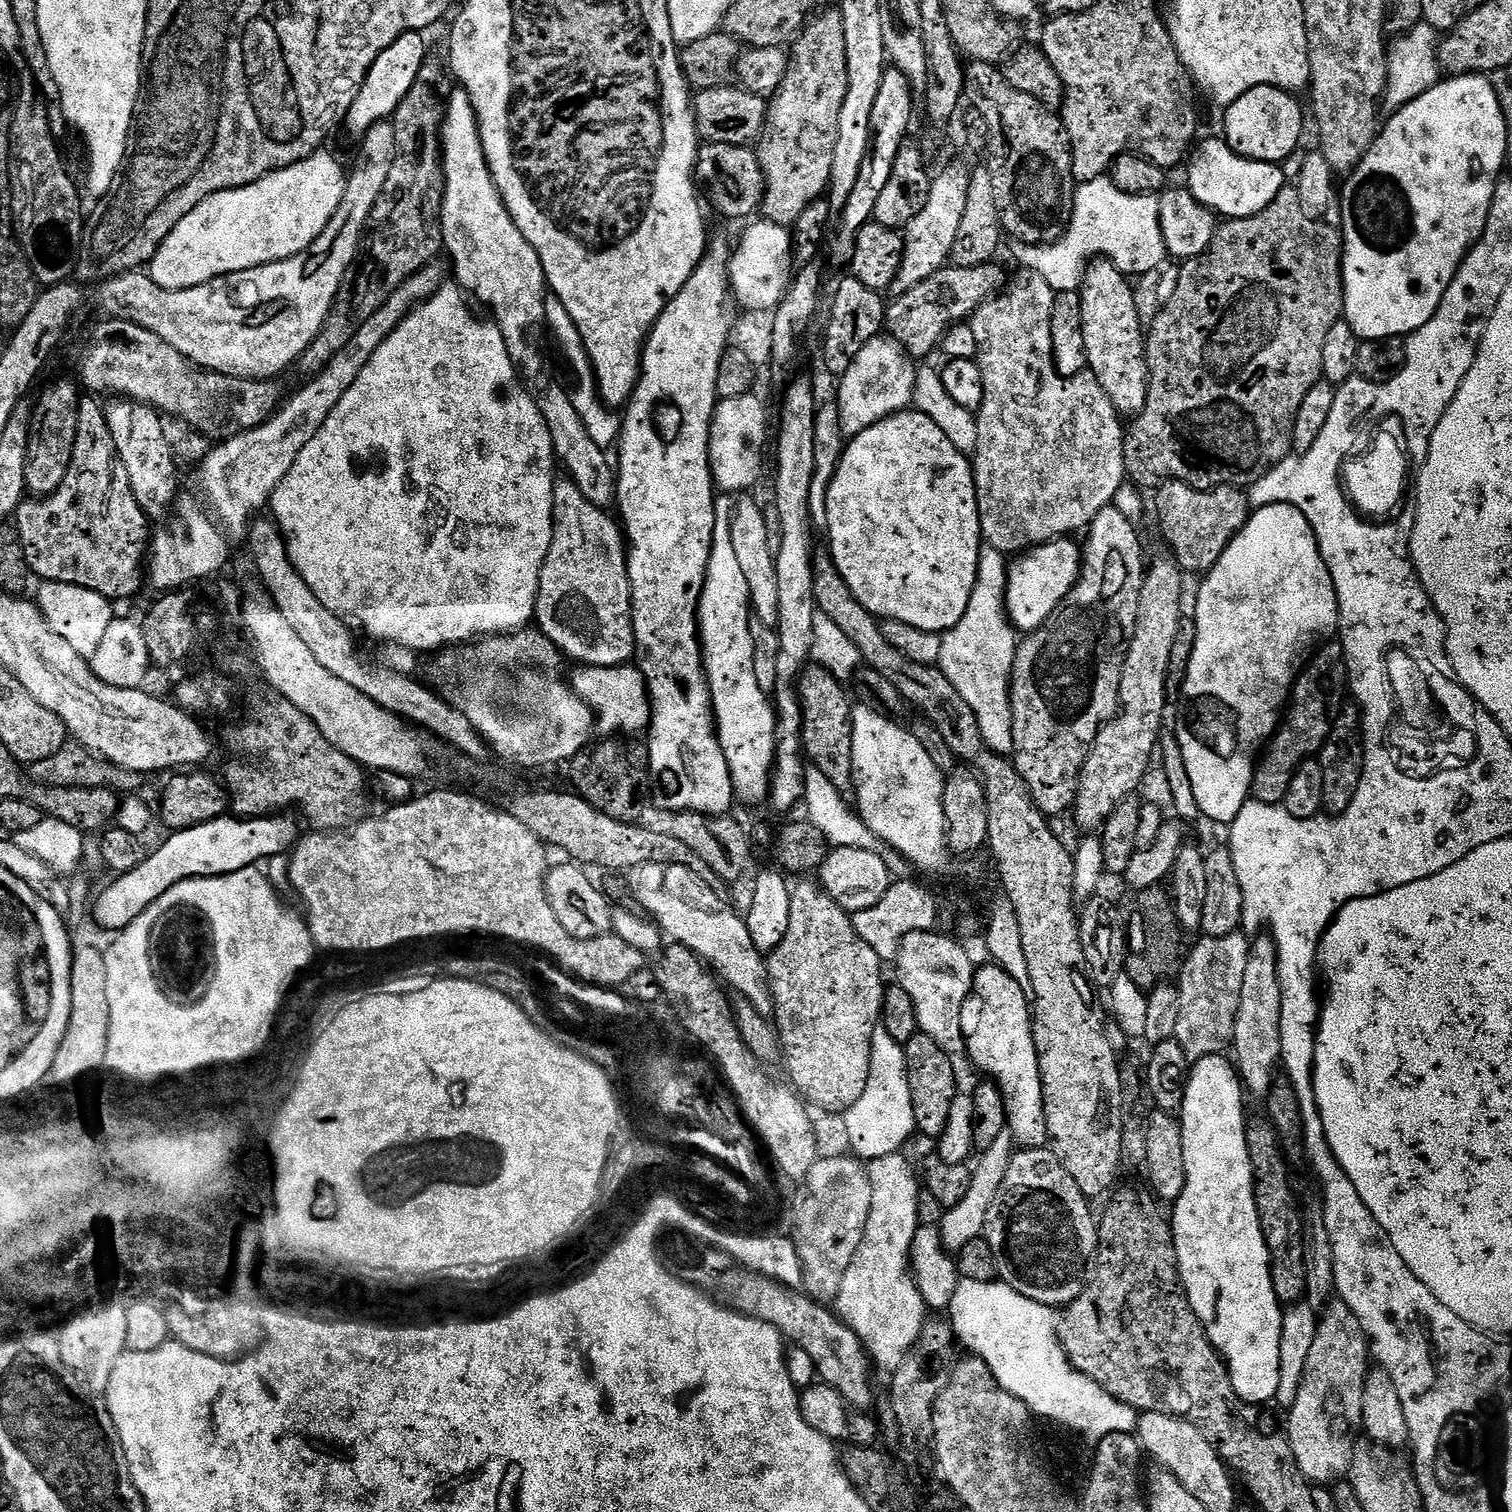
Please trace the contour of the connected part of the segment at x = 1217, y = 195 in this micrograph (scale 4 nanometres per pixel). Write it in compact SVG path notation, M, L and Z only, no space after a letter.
M1223 138L1202 140L1195 145L1187 161L1186 187L1199 204L1205 204L1212 209L1217 217L1237 220L1258 214L1266 210L1266 206L1270 206L1270 202L1274 202L1274 198L1278 198L1280 191L1285 188L1286 180L1280 164L1247 160L1238 155Z

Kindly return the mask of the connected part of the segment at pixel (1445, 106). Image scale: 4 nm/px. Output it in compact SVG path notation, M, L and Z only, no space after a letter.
M1469 74L1441 79L1426 94L1414 98L1403 108L1393 111L1392 117L1381 127L1376 140L1370 146L1368 153L1360 159L1358 166L1347 173L1344 189L1339 189L1339 206L1342 218L1342 239L1344 255L1342 271L1344 273L1344 311L1343 319L1348 322L1361 341L1383 340L1387 342L1390 334L1398 330L1417 329L1426 326L1430 318L1438 310L1454 274L1460 268L1461 262L1468 251L1476 245L1490 214L1492 199L1496 186L1502 179L1500 171L1504 168L1504 155L1508 152L1508 136L1510 130L1504 121L1502 106L1498 102L1496 87L1491 79L1484 74Z

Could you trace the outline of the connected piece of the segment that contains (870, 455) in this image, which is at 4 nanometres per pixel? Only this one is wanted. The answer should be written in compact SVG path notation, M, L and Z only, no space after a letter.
M905 410L894 413L892 416L885 417L884 420L878 421L876 424L870 426L866 430L862 430L861 433L851 437L850 443L843 449L843 455L839 460L839 464L836 470L836 476L832 480L832 484L827 489L826 501L828 503L826 524L828 524L828 540L832 543L830 547L830 558L835 561L836 568L840 571L840 576L846 582L846 586L850 586L850 590L854 594L854 598L861 604L866 611L872 613L877 618L883 618L887 620L897 620L898 622L904 622L908 626L914 626L918 630L928 631L932 633L943 634L952 628L961 620L966 614L966 610L970 606L970 598L972 597L972 591L976 585L976 575L978 574L978 566L980 565L980 558L982 555L982 537L980 535L980 503L978 502L978 494L976 493L976 473L973 465L970 463L969 457L964 455L957 449L951 442L947 434L941 430L938 425L933 422L931 417L927 416L919 410Z

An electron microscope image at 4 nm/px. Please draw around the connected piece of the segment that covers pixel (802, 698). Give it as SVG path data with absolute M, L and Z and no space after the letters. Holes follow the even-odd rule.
M809 665L798 682L798 698L804 711L804 725L808 733L808 746L812 748L817 771L842 794L851 793L855 789L855 764L853 762L853 703L850 702L845 685L824 667ZM810 684L822 684L820 698L810 700L806 696L806 688Z

